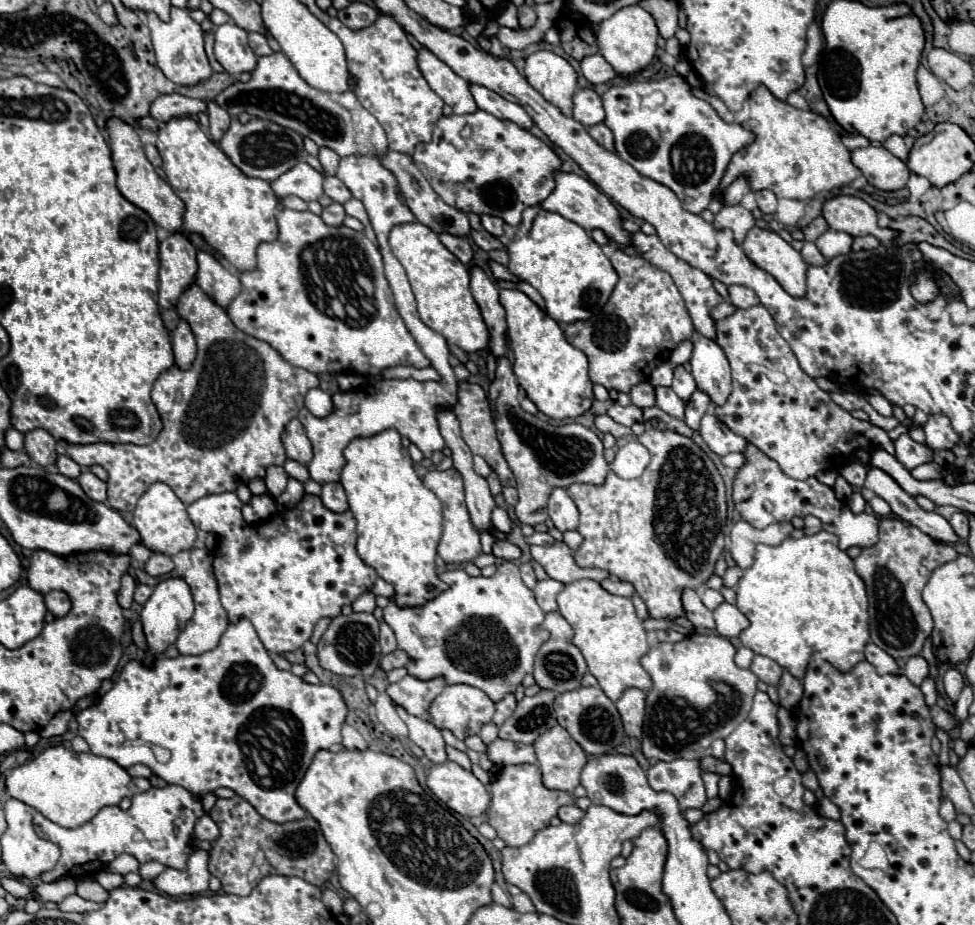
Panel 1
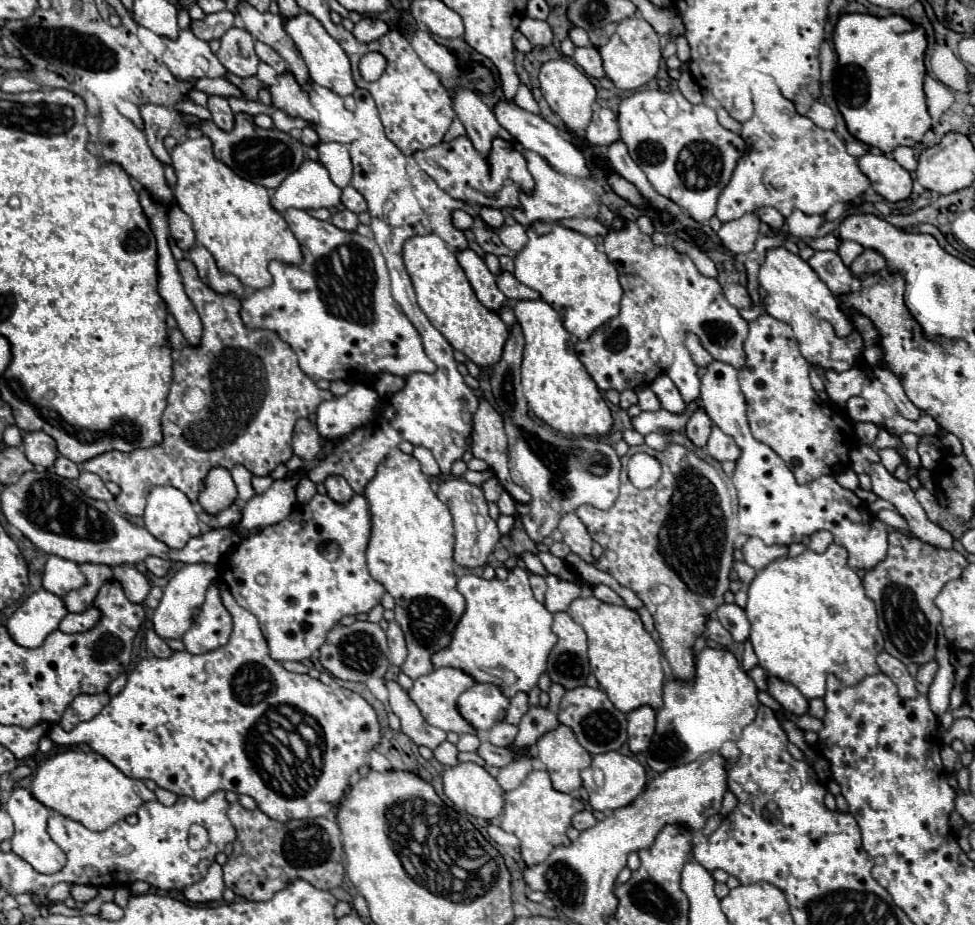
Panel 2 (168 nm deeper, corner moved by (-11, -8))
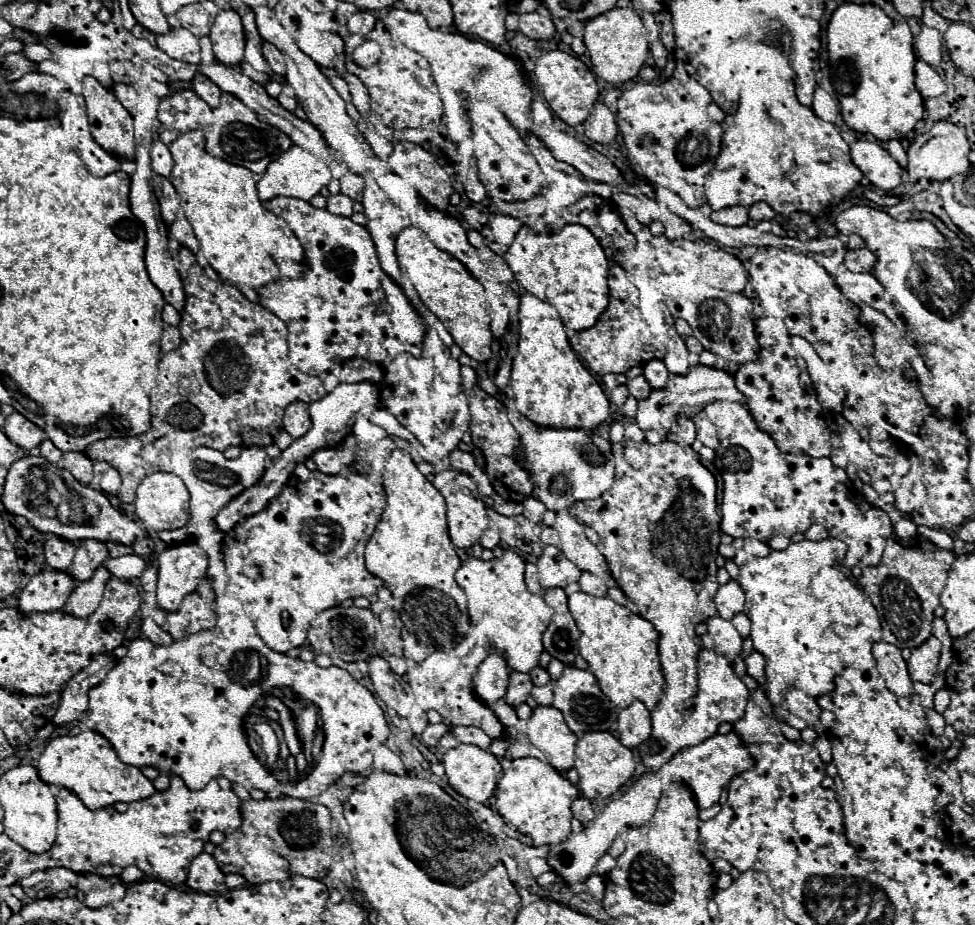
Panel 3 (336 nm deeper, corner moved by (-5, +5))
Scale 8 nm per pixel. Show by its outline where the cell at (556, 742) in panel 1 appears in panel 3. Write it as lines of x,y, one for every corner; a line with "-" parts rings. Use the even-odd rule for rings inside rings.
537,706
533,710
533,716
527,720
525,738
555,770
567,772
575,766
577,738
567,728
563,714
557,708

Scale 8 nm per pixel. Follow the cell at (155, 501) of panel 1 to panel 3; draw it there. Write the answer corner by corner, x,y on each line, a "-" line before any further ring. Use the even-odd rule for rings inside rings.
153,472
141,480
135,492
137,516
145,530
157,534
161,530
177,530
189,522
189,492
181,478
169,472

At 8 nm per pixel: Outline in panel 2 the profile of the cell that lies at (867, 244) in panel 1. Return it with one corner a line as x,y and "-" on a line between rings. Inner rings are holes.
865,249
851,265
853,275
861,275
861,273
873,273
873,271
883,271
887,267
887,261
881,253
873,251
873,249

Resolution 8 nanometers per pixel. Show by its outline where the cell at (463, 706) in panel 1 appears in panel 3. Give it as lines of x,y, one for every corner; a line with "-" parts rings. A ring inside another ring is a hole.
491,652
487,660
481,662
475,680
471,682
471,688
477,698
481,698
485,704
493,704
495,700
503,698
505,686
507,686
507,664
501,652

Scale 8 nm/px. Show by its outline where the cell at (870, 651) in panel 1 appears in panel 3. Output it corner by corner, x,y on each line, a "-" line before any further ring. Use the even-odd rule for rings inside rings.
877,640
871,648
875,660
877,660
877,668
881,672
881,676
885,678
887,688
893,694
899,696
909,696
913,692
913,680
907,674
907,666
901,658
901,652
897,646
887,644
883,640

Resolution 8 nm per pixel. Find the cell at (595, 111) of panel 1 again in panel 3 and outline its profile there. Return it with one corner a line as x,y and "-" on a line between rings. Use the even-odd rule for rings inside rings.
595,104
583,126
583,134
592,143
608,144
618,133
616,116
605,104

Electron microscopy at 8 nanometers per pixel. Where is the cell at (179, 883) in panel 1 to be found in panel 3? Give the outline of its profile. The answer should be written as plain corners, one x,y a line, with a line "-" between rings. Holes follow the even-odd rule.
201,852
199,856
195,856
195,860
191,860
189,866
189,886
197,892
223,892
225,884
223,884
225,874
219,870
215,858
207,852

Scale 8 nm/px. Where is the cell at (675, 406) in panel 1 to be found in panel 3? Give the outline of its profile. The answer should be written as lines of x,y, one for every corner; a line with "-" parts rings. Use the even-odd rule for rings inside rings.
649,360
643,368
647,382
651,384
651,388
663,388
663,384
667,384
669,380
669,372
663,364
663,360

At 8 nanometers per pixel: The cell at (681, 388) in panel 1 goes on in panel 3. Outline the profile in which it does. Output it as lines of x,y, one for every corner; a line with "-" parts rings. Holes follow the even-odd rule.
675,336
667,344
667,354
663,356
663,362
671,374
683,374
687,372
687,368
691,368
691,354
687,352
685,342
679,336

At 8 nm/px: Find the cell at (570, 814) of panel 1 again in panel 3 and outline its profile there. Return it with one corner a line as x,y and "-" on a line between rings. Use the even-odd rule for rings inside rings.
581,796
573,800
571,812
573,812
573,818
575,818
579,824
587,824
587,822
595,816
593,804
591,804
587,798
581,798

